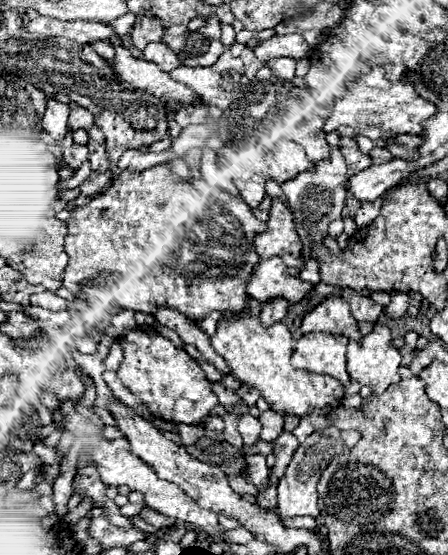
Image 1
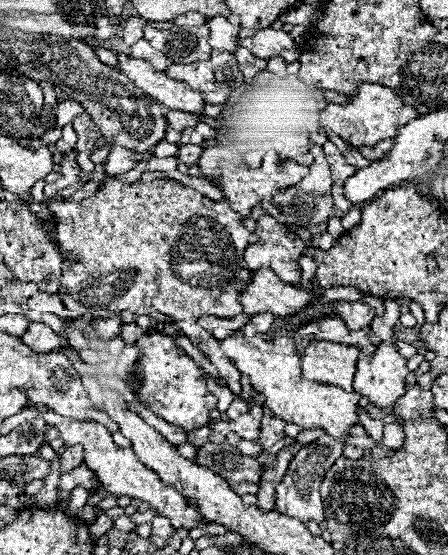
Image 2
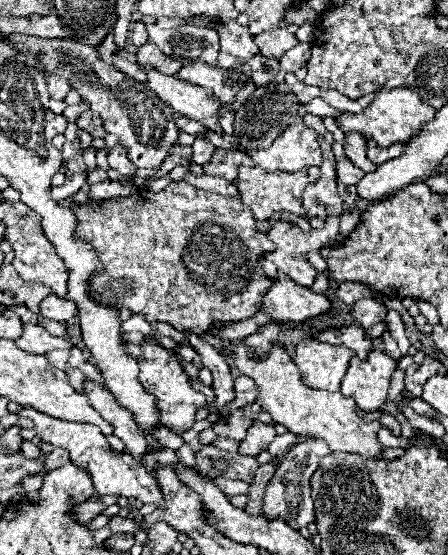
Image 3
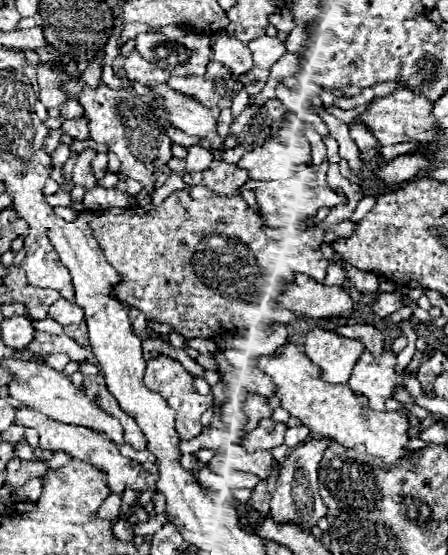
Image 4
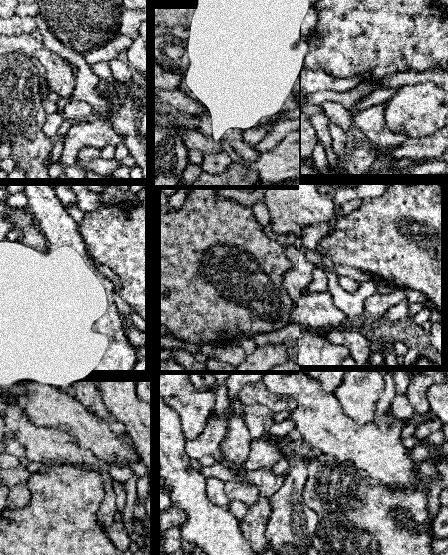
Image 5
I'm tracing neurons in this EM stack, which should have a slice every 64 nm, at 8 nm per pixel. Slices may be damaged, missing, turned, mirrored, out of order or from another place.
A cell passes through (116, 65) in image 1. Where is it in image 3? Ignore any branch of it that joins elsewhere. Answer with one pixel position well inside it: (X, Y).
(190, 100)

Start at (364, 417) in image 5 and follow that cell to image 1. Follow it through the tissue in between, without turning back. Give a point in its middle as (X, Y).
(374, 362)

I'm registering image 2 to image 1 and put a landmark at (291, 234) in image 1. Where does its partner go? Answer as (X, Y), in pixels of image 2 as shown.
(276, 239)

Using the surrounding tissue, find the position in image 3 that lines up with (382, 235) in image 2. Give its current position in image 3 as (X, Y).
(392, 236)

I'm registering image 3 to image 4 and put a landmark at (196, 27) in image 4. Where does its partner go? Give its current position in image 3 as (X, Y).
(206, 19)

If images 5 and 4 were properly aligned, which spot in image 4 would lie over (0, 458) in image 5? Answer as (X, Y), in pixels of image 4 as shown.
(7, 449)

